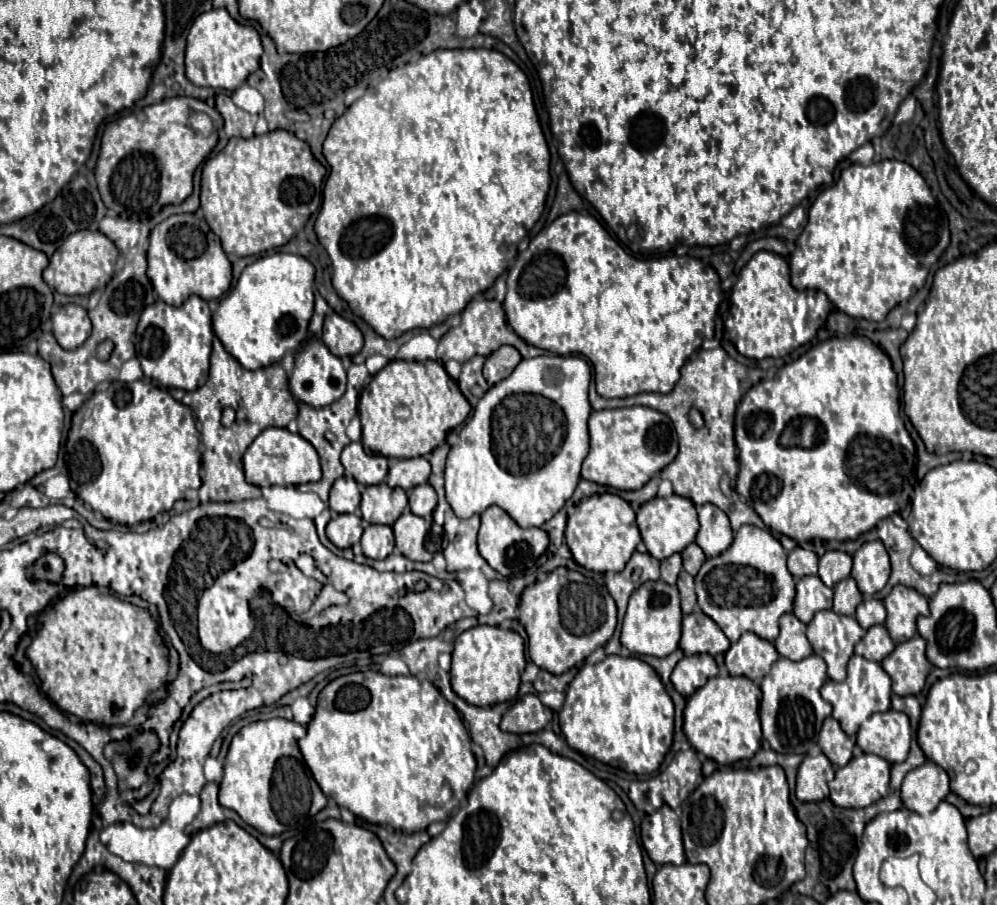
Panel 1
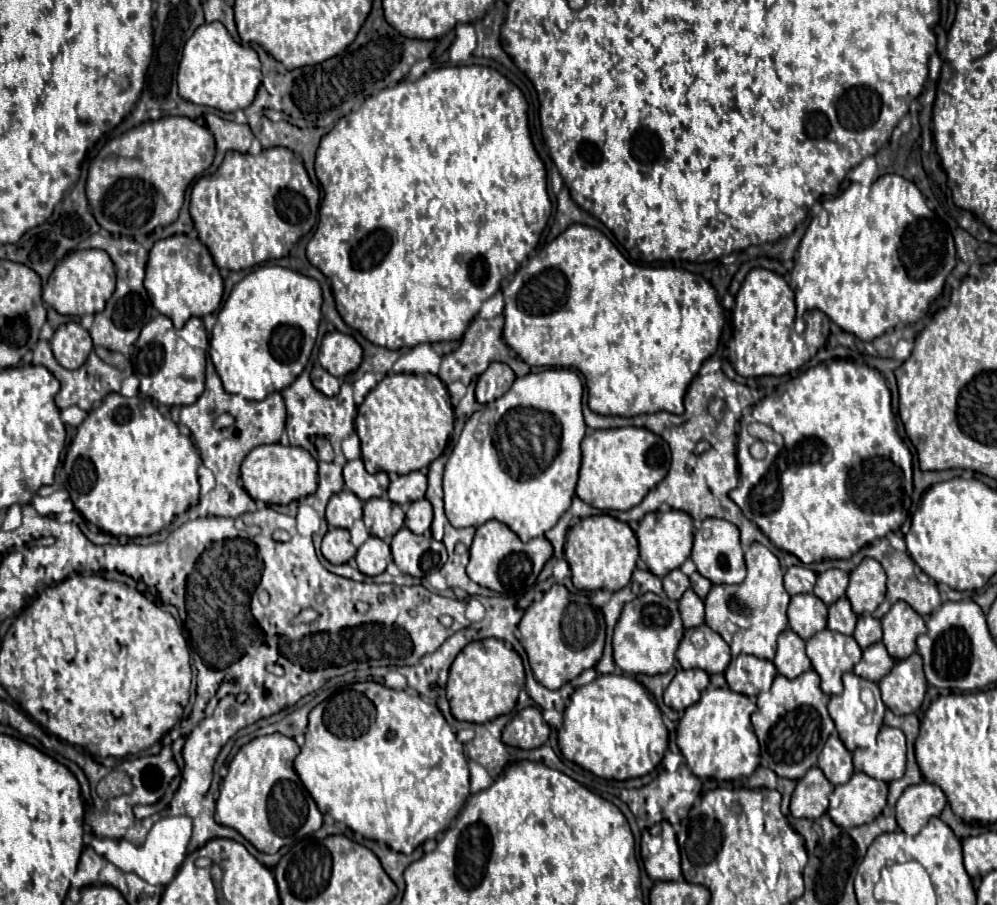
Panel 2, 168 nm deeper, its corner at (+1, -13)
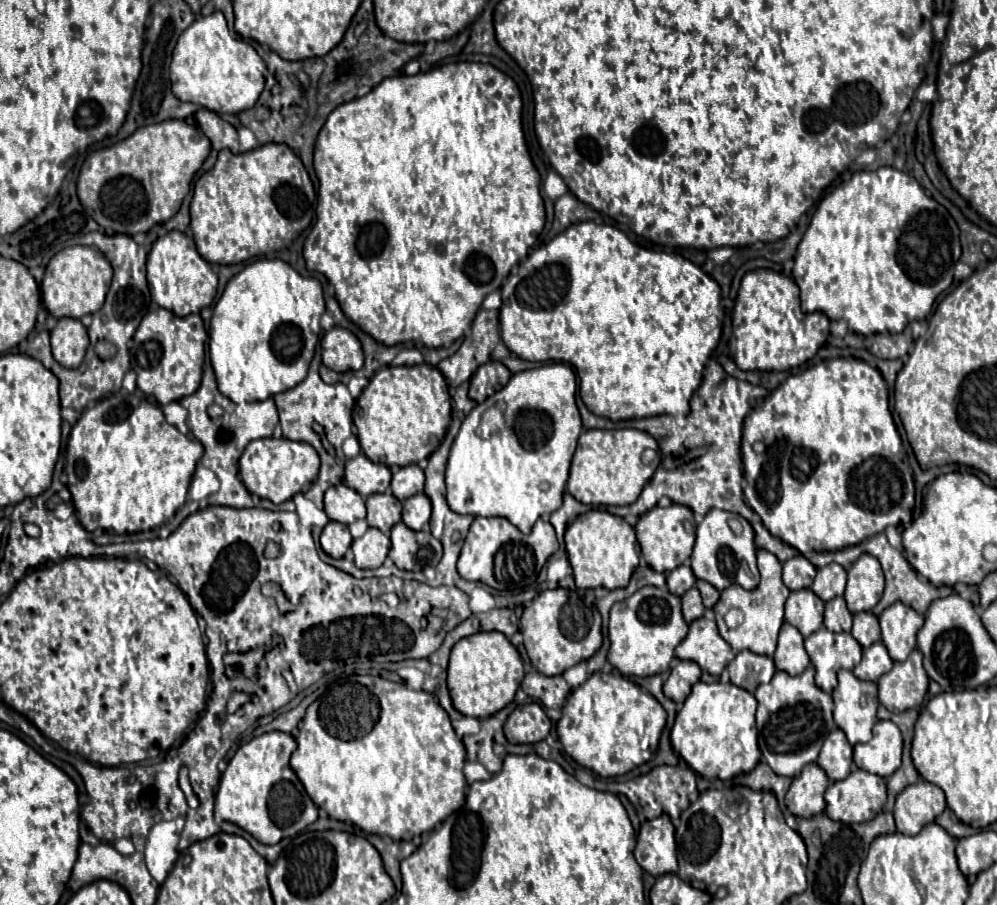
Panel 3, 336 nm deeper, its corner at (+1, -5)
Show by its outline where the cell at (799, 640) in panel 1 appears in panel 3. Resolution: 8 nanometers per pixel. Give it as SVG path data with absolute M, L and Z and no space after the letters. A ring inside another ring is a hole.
M782 623L774 663L776 669L786 671L788 675L800 675L810 665L810 657L804 649L804 637L790 623Z

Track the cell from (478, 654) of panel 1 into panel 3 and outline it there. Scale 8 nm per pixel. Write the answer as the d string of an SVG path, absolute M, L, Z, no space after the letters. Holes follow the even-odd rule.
M482 631L460 639L452 647L448 665L448 691L454 707L468 717L484 719L504 709L524 679L524 665L516 647L500 631Z

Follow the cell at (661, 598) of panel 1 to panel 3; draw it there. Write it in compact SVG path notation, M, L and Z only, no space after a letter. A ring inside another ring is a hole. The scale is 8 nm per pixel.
M642 587L632 597L614 603L608 623L608 663L622 675L650 677L670 667L676 645L688 635L688 623L680 611L680 597L658 587Z

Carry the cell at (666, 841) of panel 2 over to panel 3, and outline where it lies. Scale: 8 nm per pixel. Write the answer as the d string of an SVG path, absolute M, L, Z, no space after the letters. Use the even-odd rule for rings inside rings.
M660 815L658 819L642 823L634 857L640 867L654 877L678 871L674 825L668 815Z

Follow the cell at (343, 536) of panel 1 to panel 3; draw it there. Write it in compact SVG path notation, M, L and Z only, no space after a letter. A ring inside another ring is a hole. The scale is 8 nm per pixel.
M330 521L320 535L320 545L324 549L324 553L328 553L334 559L342 559L344 553L350 549L352 545L352 535L348 531L346 525Z

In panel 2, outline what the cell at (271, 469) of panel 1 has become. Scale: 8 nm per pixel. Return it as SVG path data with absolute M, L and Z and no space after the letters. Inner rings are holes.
M280 443L260 445L248 453L242 463L242 483L252 499L260 499L272 505L286 505L294 499L308 497L318 487L316 459L302 447L284 447Z

